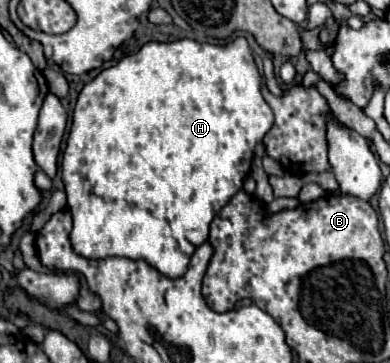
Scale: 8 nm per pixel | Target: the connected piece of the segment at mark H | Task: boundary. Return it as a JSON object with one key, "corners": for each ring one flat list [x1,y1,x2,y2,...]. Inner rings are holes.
{"corners":[[180,39,176,43,148,43,144,45,138,53,134,55,128,55,124,57,120,63,116,63,114,67,110,69,104,69,98,77,94,77,94,81,90,81,82,91,80,91,80,97,76,101,76,107,74,107,74,117,72,117,72,129,70,129,70,135,68,135,68,141,66,141,66,151,62,155,62,181,64,181,64,189,66,189,66,195,68,195,68,211,72,215,72,231,70,231,70,243,72,243,72,249,82,255,82,257,88,257,88,259,106,259,106,257,128,257,128,259,134,259,134,261,146,261,150,267,158,269,162,275,166,275,168,279,178,279,186,273,186,267,190,263,190,257,192,253,208,239,208,227,210,227,210,221,214,219,216,215,216,209,222,209,236,191,242,189,242,183,250,171,250,161,252,161,252,153,254,153,254,147,256,143,262,141,262,137,270,131,272,123,274,123,274,115,272,115,272,109,268,107,268,103,264,101,262,93,260,93,260,85,262,85,262,75,254,63,254,57,252,57,252,51,246,43,246,39,234,39,230,45,210,45,210,43,198,43,198,41,192,41,192,39]]}

